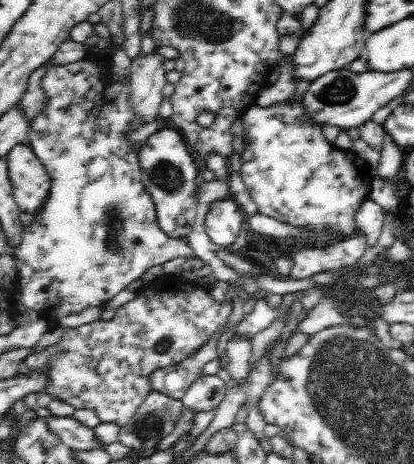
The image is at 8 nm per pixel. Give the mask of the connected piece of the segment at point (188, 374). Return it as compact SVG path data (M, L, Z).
M218 330L196 353L176 366L154 370L149 379L152 390L181 400L188 386L199 377L200 368L217 358L217 341L221 335Z

